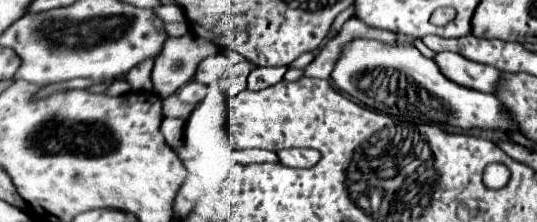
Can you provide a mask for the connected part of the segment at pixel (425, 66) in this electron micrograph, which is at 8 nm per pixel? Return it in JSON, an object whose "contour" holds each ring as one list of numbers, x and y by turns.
{"contour":[[352,39,340,51,332,71,332,83,358,103,394,117,448,123,460,129,516,129,494,95,452,83,440,73,440,69,436,69,432,59,424,57,412,43,406,41,384,43,376,39]]}

